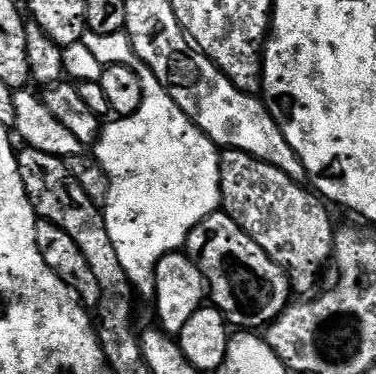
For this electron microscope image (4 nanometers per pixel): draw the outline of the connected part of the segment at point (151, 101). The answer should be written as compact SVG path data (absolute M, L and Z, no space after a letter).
M90 32L83 35L81 43L82 49L87 49L97 61L100 67L109 66L128 66L133 68L133 72L137 72L137 76L141 80L141 88L143 89L143 99L141 100L141 108L137 108L137 112L126 116L116 117L116 122L111 122L102 127L98 142L93 147L93 156L101 164L101 168L105 168L105 172L109 176L109 196L105 205L102 207L103 219L105 220L105 228L109 228L109 240L113 240L113 249L117 251L117 260L121 260L121 268L125 268L125 276L132 284L134 293L144 294L148 300L155 297L155 265L162 260L167 254L173 254L182 251L187 244L187 237L193 232L193 228L197 228L197 224L201 224L201 220L205 220L205 216L216 213L221 206L221 176L219 175L219 156L220 147L209 140L209 136L205 136L205 132L201 132L195 127L195 122L189 116L185 116L185 112L181 112L181 108L173 100L173 96L169 96L169 92L161 84L161 80L157 80L157 76L153 76L153 72L149 67L139 59L135 54L135 49L131 47L131 41L126 32L121 34L110 34L109 36L101 36L100 34L92 34Z

